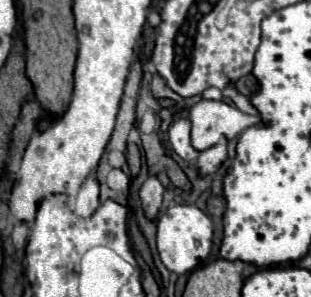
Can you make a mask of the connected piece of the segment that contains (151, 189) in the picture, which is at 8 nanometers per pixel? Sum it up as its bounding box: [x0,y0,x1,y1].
[140,176,164,218]

